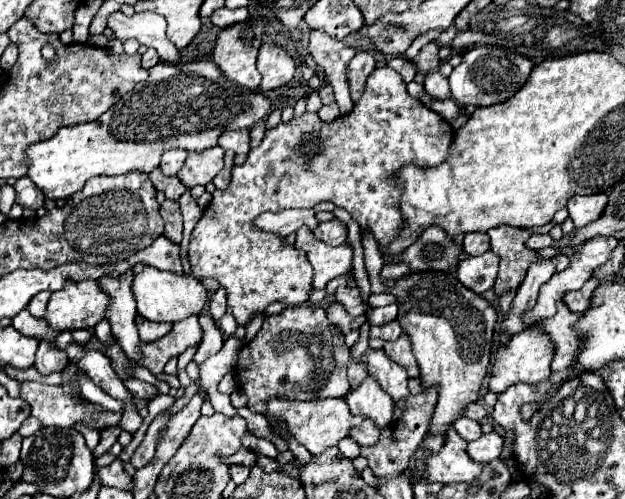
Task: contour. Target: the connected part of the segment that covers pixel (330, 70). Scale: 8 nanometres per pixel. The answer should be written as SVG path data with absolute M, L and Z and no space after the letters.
M311 30L309 52L311 52L313 60L325 68L329 84L335 90L335 100L337 100L339 112L341 112L341 116L345 116L353 108L353 102L349 96L349 84L345 78L345 68L357 50L347 46L345 42L333 40L325 32Z

